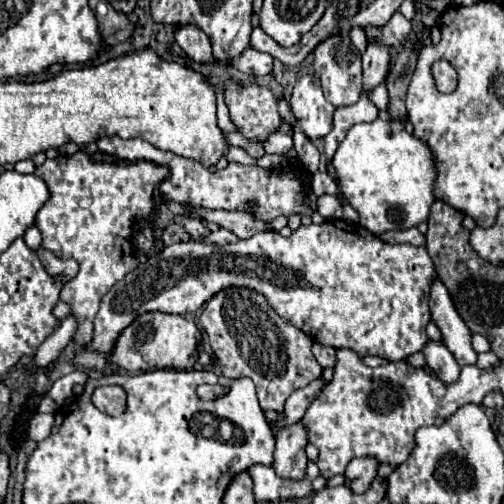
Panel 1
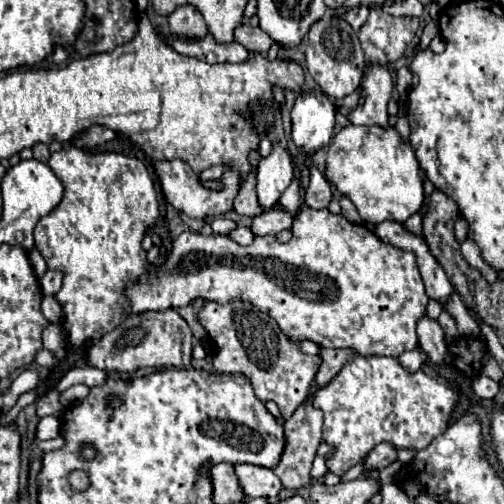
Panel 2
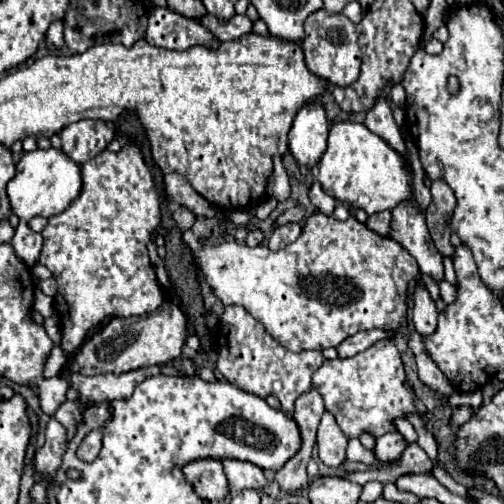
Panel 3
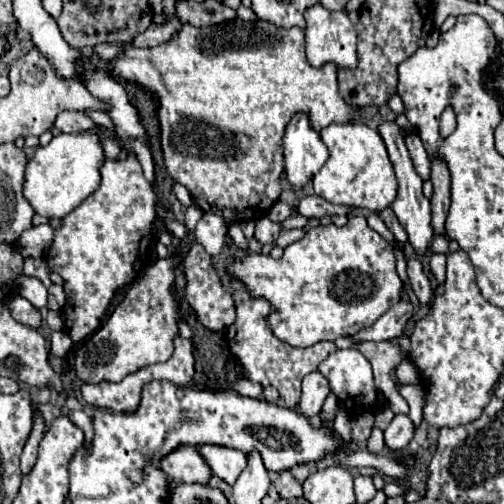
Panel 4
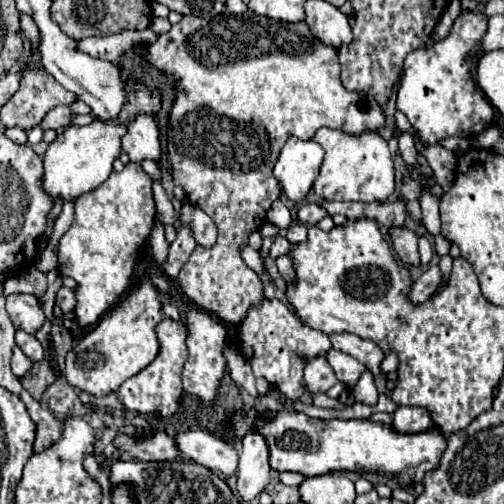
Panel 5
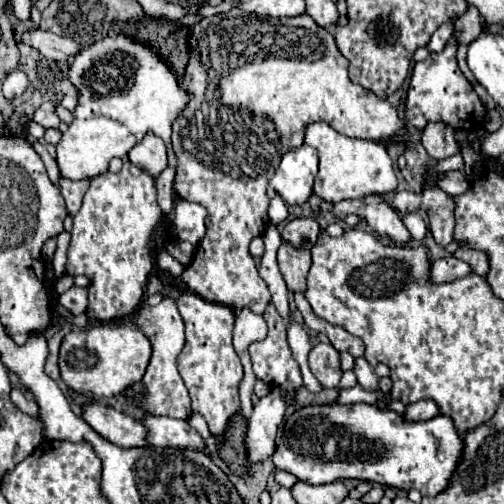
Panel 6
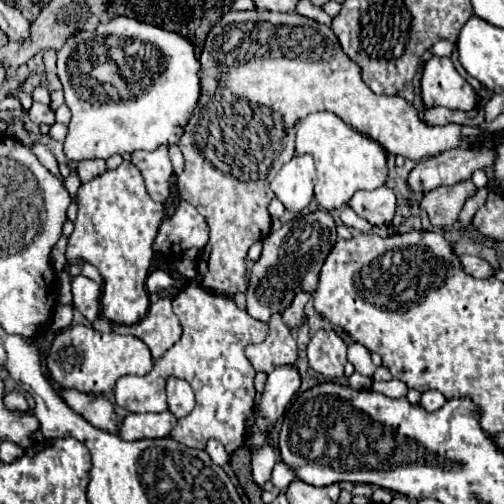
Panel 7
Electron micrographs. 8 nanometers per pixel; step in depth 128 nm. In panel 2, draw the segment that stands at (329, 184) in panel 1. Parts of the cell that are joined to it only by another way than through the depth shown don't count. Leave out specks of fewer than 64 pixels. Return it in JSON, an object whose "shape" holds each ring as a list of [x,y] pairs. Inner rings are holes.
{"shape":[[[340,198],[340,206],[342,206],[342,216],[346,218],[346,220],[350,220],[350,222],[354,222],[354,224],[358,224],[360,222],[360,214],[358,214],[358,210],[356,210],[356,206],[348,200],[348,198]]]}

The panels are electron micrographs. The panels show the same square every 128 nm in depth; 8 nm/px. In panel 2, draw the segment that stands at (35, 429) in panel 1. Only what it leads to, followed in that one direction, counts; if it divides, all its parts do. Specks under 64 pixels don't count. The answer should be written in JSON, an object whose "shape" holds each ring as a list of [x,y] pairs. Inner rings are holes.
{"shape":[[[46,416],[38,422],[38,438],[48,440],[60,436],[60,420],[56,416]]]}

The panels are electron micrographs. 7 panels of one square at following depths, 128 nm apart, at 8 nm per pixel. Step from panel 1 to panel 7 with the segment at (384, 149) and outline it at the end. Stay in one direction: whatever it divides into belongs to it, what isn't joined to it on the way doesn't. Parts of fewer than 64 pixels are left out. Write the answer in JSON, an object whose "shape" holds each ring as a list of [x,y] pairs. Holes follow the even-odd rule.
{"shape":[[[314,112],[306,116],[296,134],[296,154],[310,154],[316,162],[318,182],[316,200],[326,210],[338,210],[348,204],[356,190],[374,190],[386,184],[386,152],[368,136],[344,124],[332,112]]]}

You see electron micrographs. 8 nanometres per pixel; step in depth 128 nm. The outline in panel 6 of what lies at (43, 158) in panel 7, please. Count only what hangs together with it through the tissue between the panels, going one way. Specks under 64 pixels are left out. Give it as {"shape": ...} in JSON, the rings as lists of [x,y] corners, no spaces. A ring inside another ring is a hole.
{"shape":[[[60,176],[58,182],[60,182],[60,192],[66,200],[66,208],[68,208],[70,216],[74,216],[82,206],[82,198],[84,198],[84,192],[88,190],[90,180],[64,180]]]}

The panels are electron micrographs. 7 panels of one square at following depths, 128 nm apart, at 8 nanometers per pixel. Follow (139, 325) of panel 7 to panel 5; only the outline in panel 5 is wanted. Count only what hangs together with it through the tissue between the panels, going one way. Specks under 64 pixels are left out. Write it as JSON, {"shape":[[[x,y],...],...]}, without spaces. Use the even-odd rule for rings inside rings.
{"shape":[[[164,316],[160,320],[160,324],[156,326],[156,336],[160,340],[160,352],[158,352],[156,360],[152,360],[134,378],[126,380],[118,390],[118,398],[128,410],[134,410],[138,414],[160,414],[160,416],[168,418],[178,412],[180,398],[184,392],[182,390],[182,368],[188,358],[188,350],[186,350],[186,342],[184,342],[186,326],[182,320],[172,320],[172,318]]]}

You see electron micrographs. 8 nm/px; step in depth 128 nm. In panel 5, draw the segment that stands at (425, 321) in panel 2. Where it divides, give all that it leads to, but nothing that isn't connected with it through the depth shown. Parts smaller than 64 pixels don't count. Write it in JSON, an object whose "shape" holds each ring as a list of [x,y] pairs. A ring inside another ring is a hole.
{"shape":[[[392,226],[388,230],[390,234],[390,240],[392,240],[392,246],[396,250],[396,254],[400,256],[400,260],[408,266],[416,266],[420,264],[420,258],[418,258],[418,238],[412,230],[408,230],[406,226]]]}

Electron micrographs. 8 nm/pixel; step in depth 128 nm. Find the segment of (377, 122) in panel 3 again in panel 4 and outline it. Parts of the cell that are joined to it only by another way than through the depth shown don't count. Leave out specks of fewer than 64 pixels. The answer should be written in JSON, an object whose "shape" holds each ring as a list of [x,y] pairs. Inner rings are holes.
{"shape":[[[382,122],[380,128],[378,128],[378,132],[380,132],[380,136],[382,136],[382,140],[384,140],[386,148],[388,148],[390,162],[394,166],[396,180],[398,180],[398,196],[392,202],[392,210],[396,212],[400,224],[406,228],[408,240],[414,246],[416,254],[422,256],[430,248],[430,242],[432,242],[432,236],[434,236],[434,230],[430,226],[430,200],[422,194],[422,178],[416,174],[414,164],[412,164],[412,160],[408,156],[408,150],[404,146],[404,134],[402,134],[402,130],[394,122]]]}

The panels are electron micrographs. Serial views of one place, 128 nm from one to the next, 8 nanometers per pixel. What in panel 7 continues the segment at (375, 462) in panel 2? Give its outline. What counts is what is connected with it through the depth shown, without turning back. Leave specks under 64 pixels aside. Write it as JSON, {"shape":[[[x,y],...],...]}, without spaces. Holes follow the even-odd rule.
{"shape":[[[428,390],[422,394],[422,400],[420,400],[420,406],[424,406],[428,412],[434,412],[438,408],[442,408],[446,402],[444,394],[442,392],[436,392],[436,390]]]}

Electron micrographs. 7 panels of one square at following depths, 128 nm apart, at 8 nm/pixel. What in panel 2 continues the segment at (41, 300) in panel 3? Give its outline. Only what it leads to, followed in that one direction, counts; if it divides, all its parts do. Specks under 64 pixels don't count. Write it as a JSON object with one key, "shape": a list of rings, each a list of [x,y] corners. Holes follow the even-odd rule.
{"shape":[[[44,296],[42,298],[42,312],[44,312],[44,318],[48,322],[56,322],[58,324],[62,320],[62,308],[56,302],[54,296]]]}

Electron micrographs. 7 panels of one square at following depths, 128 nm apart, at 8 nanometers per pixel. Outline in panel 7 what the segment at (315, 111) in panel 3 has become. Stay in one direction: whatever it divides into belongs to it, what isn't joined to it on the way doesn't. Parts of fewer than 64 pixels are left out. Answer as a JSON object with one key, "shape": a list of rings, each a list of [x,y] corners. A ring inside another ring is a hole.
{"shape":[[[306,154],[294,156],[290,162],[286,162],[272,180],[270,188],[276,194],[276,198],[286,206],[286,210],[300,212],[314,198],[314,182],[314,160]]]}

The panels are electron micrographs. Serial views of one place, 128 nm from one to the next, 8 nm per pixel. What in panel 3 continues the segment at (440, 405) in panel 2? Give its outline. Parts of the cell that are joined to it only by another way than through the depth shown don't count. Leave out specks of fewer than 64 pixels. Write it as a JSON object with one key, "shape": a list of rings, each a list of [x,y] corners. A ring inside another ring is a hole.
{"shape":[[[380,340],[352,358],[324,360],[314,372],[312,384],[322,394],[326,410],[336,416],[340,430],[348,438],[358,438],[364,430],[378,438],[394,430],[394,418],[414,412],[412,394],[404,386],[404,366],[392,340]]]}

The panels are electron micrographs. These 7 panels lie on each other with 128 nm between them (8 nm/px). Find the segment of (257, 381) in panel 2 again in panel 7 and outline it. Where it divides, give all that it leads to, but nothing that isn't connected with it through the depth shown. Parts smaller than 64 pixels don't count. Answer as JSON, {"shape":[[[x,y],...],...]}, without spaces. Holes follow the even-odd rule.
{"shape":[[[274,314],[268,322],[270,332],[262,344],[252,344],[246,348],[246,354],[256,372],[270,374],[280,364],[294,364],[296,354],[296,340],[292,338],[288,326],[282,322],[280,314]]]}

